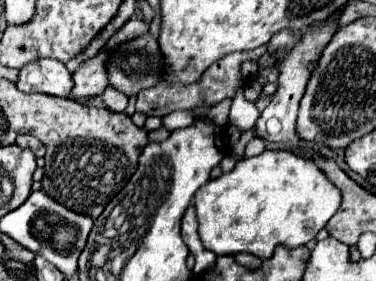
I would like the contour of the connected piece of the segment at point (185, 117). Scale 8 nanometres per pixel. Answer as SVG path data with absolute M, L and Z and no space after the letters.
M177 110L173 111L169 115L162 118L163 127L172 131L175 129L188 127L195 121L196 116L189 110Z

